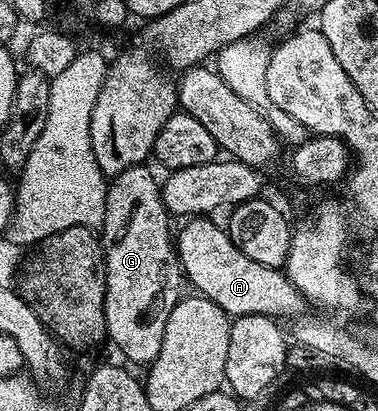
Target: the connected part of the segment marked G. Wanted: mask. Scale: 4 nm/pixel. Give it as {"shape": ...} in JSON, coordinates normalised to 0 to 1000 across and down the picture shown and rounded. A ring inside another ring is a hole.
{"shape":[[[376,399],[336,409],[336,418],[310,426],[286,445],[272,543],[283,822],[320,849],[325,869],[378,886],[405,883],[421,866],[421,847],[431,847],[431,808],[442,808],[442,769],[452,769],[452,749],[463,749],[463,740],[484,723],[479,633],[468,623],[466,596],[452,594],[452,560],[447,569],[452,523],[434,491],[429,445],[389,406],[392,401]]]}

